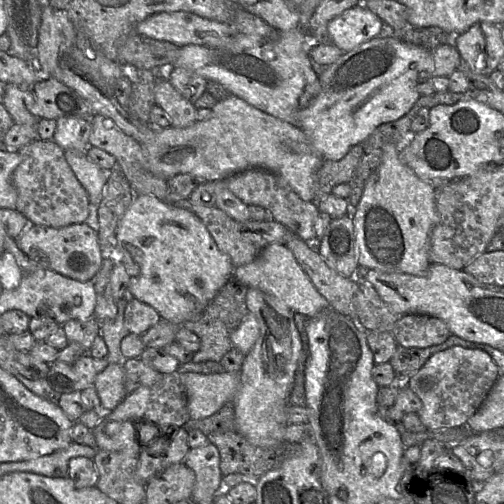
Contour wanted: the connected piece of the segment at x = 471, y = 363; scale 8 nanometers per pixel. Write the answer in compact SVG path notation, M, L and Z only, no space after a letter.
M454 346L432 355L422 368L420 368L417 372L415 372L409 379L407 379L407 386L419 397L419 399L422 402L422 408L417 413L421 422L425 425L427 429L435 430L435 429L461 427L467 425L468 420L481 407L481 405L486 400L487 396L489 395L490 391L496 384L499 377L500 376L498 372L498 366L486 351L481 349L469 349L461 346Z

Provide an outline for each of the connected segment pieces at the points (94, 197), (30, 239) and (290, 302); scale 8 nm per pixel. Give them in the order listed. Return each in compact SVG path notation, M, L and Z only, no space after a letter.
M64 150L64 156L78 181L86 190L92 207L97 207L104 196L108 172L88 160L86 153Z
M83 222L65 227L33 224L15 238L20 250L34 263L79 281L94 281L103 264L98 234L93 222Z
M268 244L254 261L234 268L233 278L247 288L256 288L277 298L292 310L293 313L314 317L321 311L333 309L297 263L293 253L284 244Z

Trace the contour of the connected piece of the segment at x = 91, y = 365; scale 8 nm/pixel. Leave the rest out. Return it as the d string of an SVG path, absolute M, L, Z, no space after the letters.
M83 355L73 363L55 361L50 363L47 380L58 393L71 393L95 386L96 376L102 372L109 362L106 358L93 358Z

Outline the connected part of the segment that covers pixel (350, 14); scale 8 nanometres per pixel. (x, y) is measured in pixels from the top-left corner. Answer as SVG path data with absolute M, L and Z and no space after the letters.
M363 4L343 11L327 26L331 43L343 52L378 37L385 28L381 19Z

